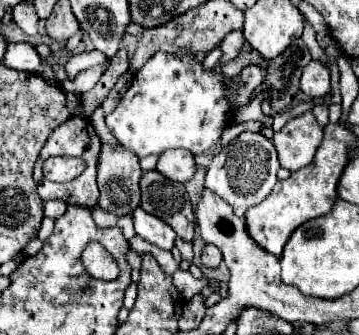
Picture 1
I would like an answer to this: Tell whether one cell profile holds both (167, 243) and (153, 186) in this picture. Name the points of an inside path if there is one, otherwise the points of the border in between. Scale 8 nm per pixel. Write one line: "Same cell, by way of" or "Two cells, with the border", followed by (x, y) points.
Two cells, with the border (140, 206), (147, 213), (165, 221), (178, 236)

